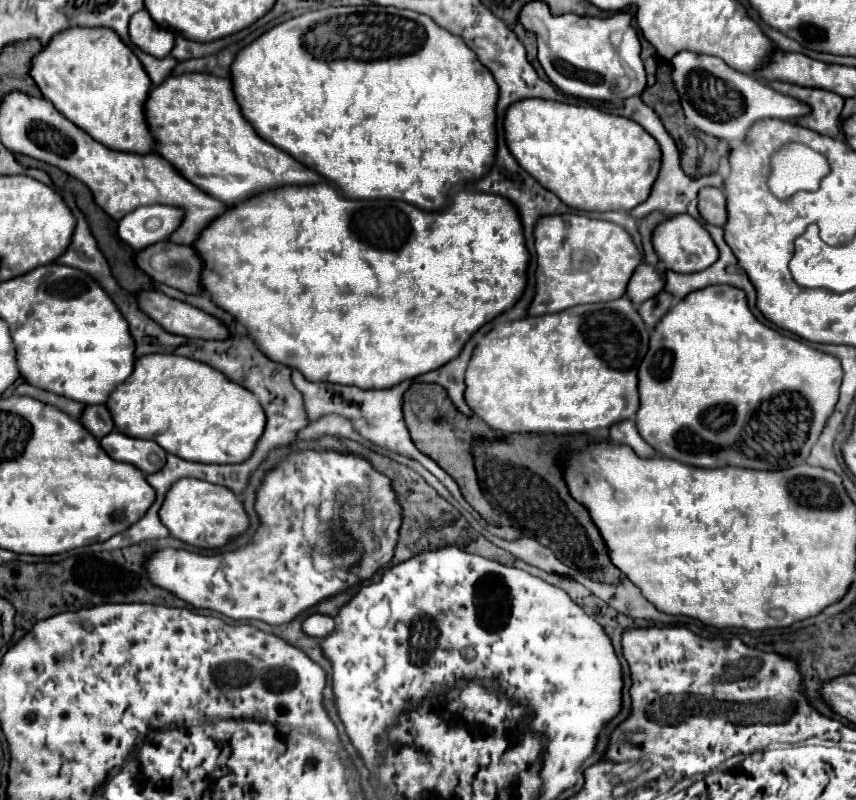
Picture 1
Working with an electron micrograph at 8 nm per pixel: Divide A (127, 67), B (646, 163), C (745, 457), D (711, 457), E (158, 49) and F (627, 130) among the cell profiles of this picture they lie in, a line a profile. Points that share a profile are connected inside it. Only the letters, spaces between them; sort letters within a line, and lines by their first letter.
A
B F
C D
E

